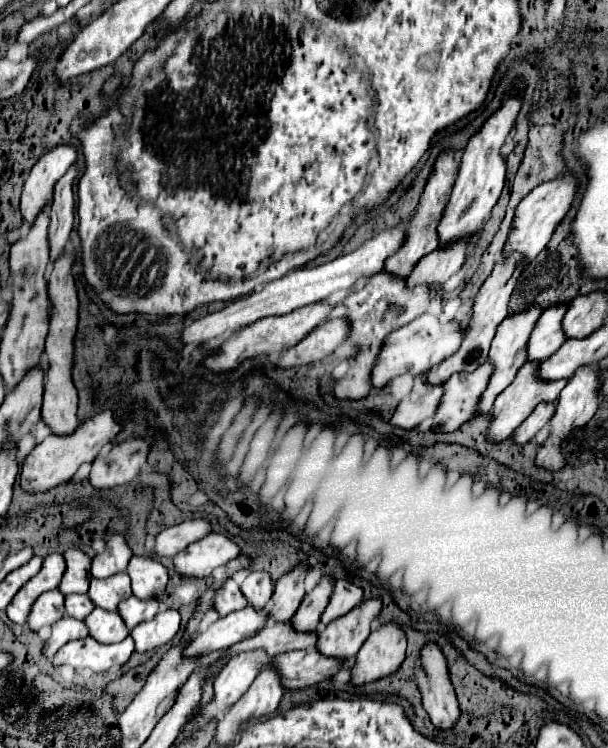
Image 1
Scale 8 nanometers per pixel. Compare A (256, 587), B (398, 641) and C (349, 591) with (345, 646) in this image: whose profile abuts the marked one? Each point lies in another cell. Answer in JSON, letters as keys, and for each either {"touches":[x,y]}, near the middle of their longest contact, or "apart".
{"A":"apart","B":{"touches":[363,643]},"C":{"touches":[342,615]}}

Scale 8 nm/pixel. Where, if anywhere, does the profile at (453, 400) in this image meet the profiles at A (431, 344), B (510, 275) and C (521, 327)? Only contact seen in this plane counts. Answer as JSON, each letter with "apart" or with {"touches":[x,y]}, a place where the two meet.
{"A":"apart","B":{"touches":[466,370]},"C":{"touches":[486,386]}}

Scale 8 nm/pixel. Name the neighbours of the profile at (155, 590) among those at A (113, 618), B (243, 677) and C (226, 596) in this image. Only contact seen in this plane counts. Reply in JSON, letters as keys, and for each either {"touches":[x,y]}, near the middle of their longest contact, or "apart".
{"A":"apart","B":"apart","C":"apart"}

